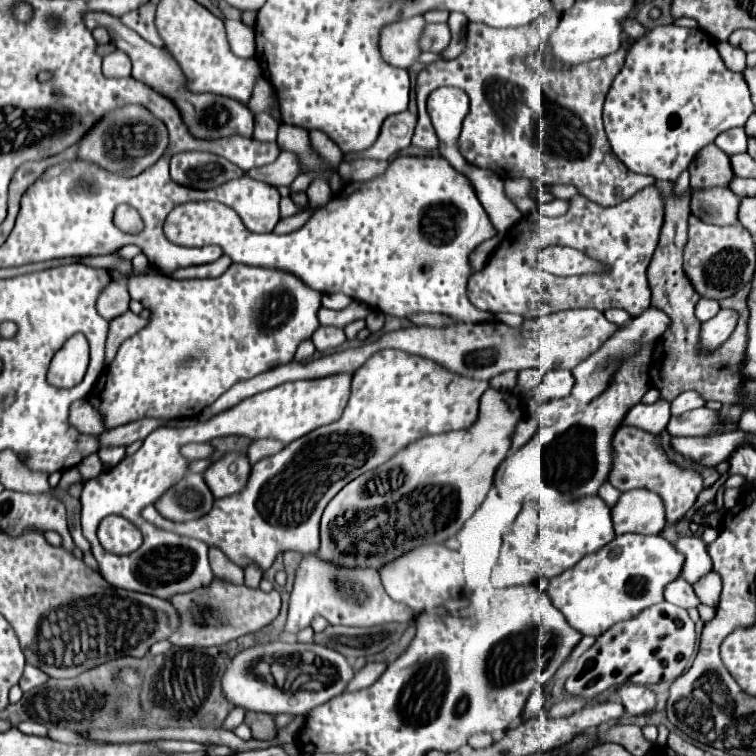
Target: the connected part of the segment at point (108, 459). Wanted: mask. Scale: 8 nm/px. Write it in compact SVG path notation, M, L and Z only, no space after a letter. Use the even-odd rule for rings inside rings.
M110 447L110 449L100 449L100 451L98 451L98 457L100 457L102 463L108 465L108 467L118 465L118 463L124 459L124 455L126 455L124 447Z

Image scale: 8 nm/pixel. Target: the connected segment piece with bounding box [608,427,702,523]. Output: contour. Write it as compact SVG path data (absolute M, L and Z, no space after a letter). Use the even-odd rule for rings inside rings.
M622 427L616 431L612 439L612 447L614 447L614 463L612 463L608 481L620 493L632 491L632 489L654 491L666 507L668 523L678 523L694 507L696 497L702 491L702 477L694 471L684 471L674 463L670 463L668 457L656 445L656 435L646 433L642 429L634 429L634 427Z

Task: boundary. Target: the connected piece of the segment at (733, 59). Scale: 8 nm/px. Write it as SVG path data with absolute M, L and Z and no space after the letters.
M716 41L716 47L728 69L740 71L740 73L746 69L746 53L742 49L732 47L728 41Z

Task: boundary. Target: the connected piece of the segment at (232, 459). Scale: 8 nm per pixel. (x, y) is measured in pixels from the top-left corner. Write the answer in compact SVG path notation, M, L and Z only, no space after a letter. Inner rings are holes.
M230 451L204 471L204 481L216 499L242 491L250 475L250 463L244 453Z

